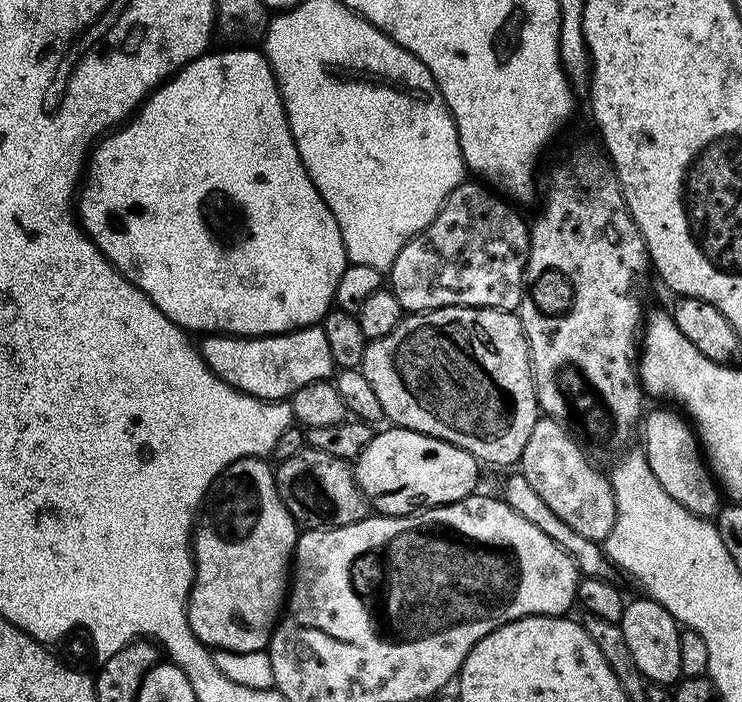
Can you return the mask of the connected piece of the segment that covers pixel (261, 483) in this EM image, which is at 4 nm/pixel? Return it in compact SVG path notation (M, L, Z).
M245 458L229 464L220 477L214 481L208 490L206 497L208 512L212 516L201 515L195 521L192 534L192 558L194 561L194 575L192 577L192 592L188 596L188 621L190 630L200 640L200 643L212 650L222 652L262 652L272 642L272 634L276 630L277 623L282 615L282 609L286 604L286 597L290 587L290 565L294 560L296 550L296 537L298 525L296 519L286 510L286 506L280 501L278 486L276 485L276 473L273 465L264 458Z

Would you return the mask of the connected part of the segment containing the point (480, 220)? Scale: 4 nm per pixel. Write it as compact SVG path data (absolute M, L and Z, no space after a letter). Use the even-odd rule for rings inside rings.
M460 183L450 193L430 226L408 240L398 258L394 258L390 290L399 303L406 302L408 282L418 280L422 296L428 296L428 300L422 302L424 312L455 304L463 308L497 308L503 312L519 309L526 295L529 225L526 220L524 224L523 218L507 204L509 201L503 195L483 183L468 183ZM486 276L488 282L482 286L472 282Z

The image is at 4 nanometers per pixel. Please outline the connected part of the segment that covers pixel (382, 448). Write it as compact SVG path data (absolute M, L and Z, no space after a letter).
M388 426L385 432L377 431L372 441L354 461L356 484L369 505L381 516L406 516L425 506L453 504L473 495L480 480L481 465L466 450L445 440L427 436L414 430Z

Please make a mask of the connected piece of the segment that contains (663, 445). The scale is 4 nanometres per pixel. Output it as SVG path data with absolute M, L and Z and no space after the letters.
M660 407L664 408L656 408L652 413L649 411L642 420L642 451L650 462L650 470L654 470L654 478L658 478L662 490L666 490L674 502L686 506L686 510L696 516L715 517L722 507L722 492L702 455L693 425L679 411L671 412L668 409L671 407Z

